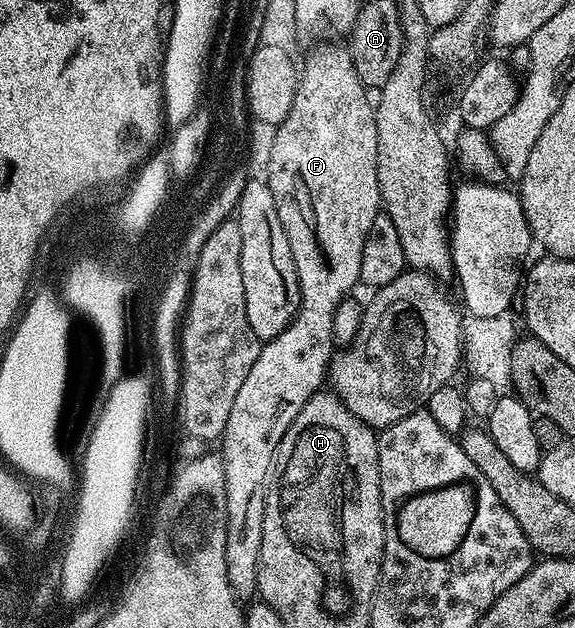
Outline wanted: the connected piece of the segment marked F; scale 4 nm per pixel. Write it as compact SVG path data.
M319 44L315 51L307 58L307 63L302 63L299 76L299 87L293 100L293 108L289 108L289 116L279 126L274 127L271 138L271 147L267 150L267 174L265 180L269 184L269 192L273 192L273 204L277 204L277 216L281 216L281 228L285 228L285 236L289 240L289 252L293 252L293 264L297 268L299 281L299 311L297 316L277 337L264 341L259 348L257 361L253 368L249 368L249 376L245 376L237 400L233 400L233 408L229 411L229 420L225 424L225 432L221 439L221 457L225 468L225 492L227 493L227 543L225 544L225 566L229 572L229 584L233 588L235 597L240 600L251 600L257 594L257 560L261 556L261 524L265 524L265 504L267 503L267 487L269 475L275 461L275 453L293 420L297 420L297 412L305 408L305 404L324 385L325 375L328 373L333 357L333 318L337 308L352 292L354 286L360 285L359 273L361 272L361 248L365 248L365 236L369 236L369 228L373 220L381 212L381 199L379 196L379 181L377 180L377 152L379 151L379 137L375 123L375 111L372 103L367 103L368 91L357 76L353 68L353 60L346 49L335 44Z

